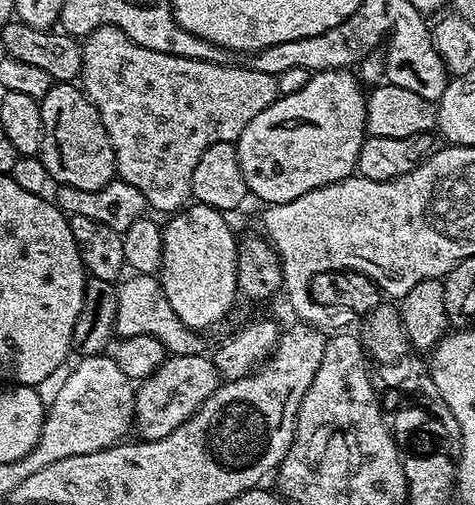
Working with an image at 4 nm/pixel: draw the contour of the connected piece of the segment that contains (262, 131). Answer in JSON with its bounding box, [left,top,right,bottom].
[236,68,367,206]

